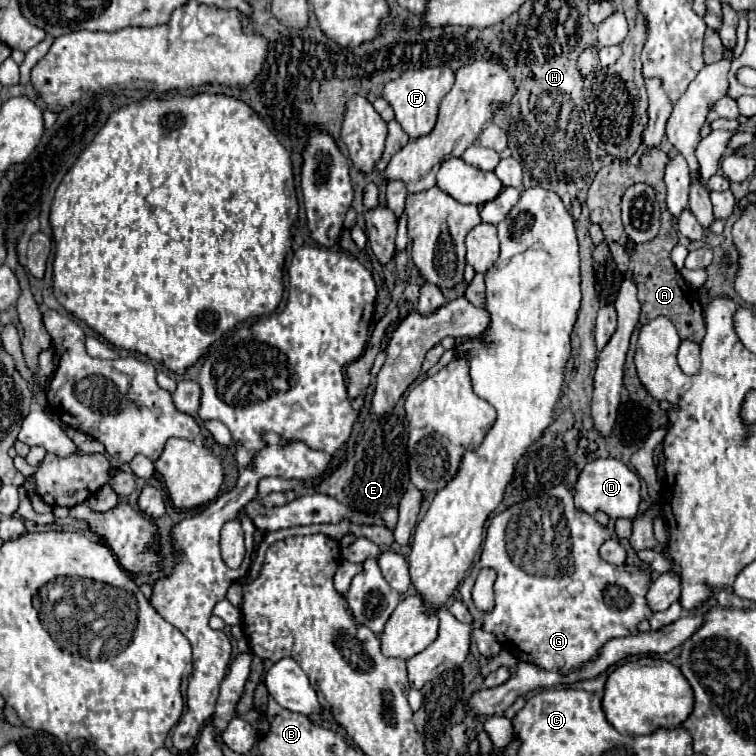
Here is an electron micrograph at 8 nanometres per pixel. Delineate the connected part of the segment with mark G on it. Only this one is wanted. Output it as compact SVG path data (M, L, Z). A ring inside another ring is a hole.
M556 486L552 490L546 490L544 494L532 496L516 506L506 508L498 516L492 518L482 556L474 564L470 576L462 582L460 594L474 620L482 620L482 630L496 636L502 648L506 648L512 656L516 656L520 662L530 662L534 666L540 666L544 670L554 670L562 676L570 674L572 670L578 670L586 662L592 662L598 658L600 648L620 636L634 636L638 634L638 624L642 620L652 618L652 610L646 602L646 592L650 588L650 574L636 574L638 568L632 564L612 566L604 562L598 556L598 548L604 540L610 538L610 530L600 526L592 516L586 516L584 512L576 510L572 506L572 490L566 486ZM562 536L566 536L568 544L564 544L562 550ZM482 568L494 568L496 570L496 606L492 612L482 614L476 609L470 588L474 584L476 572Z

